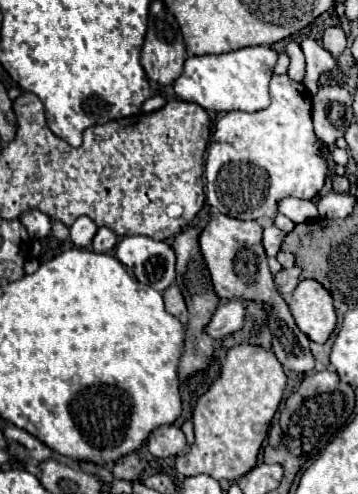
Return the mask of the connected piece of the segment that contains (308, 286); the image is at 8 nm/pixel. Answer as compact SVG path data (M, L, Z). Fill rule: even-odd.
M301 280L289 298L289 310L299 330L313 342L327 342L337 326L331 294L317 280Z

